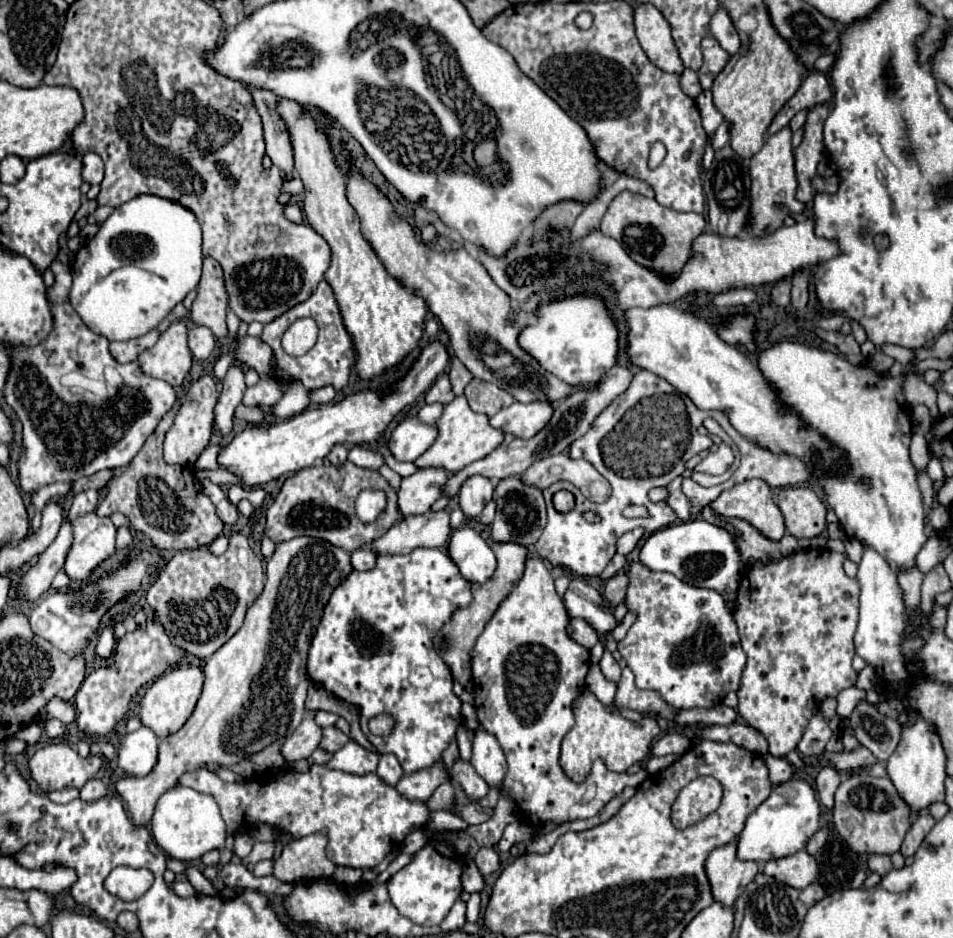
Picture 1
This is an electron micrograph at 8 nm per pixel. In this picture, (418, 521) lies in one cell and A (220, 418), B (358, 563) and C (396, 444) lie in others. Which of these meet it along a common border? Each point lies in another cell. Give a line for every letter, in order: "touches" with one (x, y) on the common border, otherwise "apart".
A: apart
B: touches (371, 551)
C: apart

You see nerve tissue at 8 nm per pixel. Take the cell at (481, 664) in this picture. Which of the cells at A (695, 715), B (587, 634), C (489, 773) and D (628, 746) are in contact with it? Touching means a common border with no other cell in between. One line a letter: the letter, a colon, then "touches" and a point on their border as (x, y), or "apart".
A: apart
B: touches (573, 638)
C: touches (503, 754)
D: touches (593, 762)

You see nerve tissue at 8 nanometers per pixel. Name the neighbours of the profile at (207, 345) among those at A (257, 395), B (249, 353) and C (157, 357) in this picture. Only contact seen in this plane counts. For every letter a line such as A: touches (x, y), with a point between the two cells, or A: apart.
A: apart
B: apart
C: touches (188, 344)

